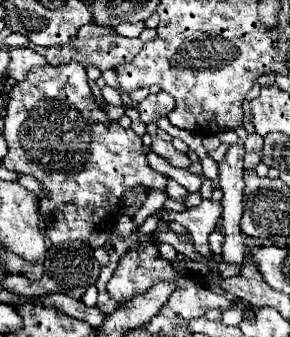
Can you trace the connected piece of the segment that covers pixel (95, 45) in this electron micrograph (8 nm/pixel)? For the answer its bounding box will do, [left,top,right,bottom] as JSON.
[26,24,142,72]

